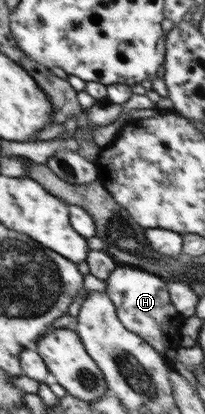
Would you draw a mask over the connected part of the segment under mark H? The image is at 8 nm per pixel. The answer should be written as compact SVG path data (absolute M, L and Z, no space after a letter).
M117 264L106 279L106 294L117 311L119 321L131 332L143 338L162 355L174 352L180 346L180 327L185 321L170 301L167 281L141 269Z

